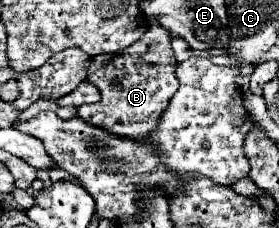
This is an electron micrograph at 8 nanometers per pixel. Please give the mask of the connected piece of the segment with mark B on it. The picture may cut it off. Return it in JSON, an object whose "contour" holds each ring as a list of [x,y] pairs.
{"contour":[[[148,28],[144,34],[144,40],[138,40],[136,44],[128,46],[122,54],[116,56],[96,56],[90,62],[88,70],[88,82],[100,88],[102,100],[98,104],[84,104],[78,108],[78,116],[106,132],[112,132],[114,136],[130,138],[136,142],[148,140],[150,132],[158,128],[162,112],[168,108],[170,98],[178,90],[178,78],[176,78],[176,58],[168,44],[168,32],[160,28]]]}

